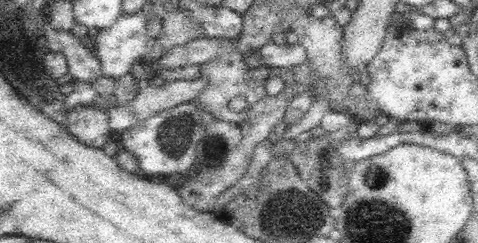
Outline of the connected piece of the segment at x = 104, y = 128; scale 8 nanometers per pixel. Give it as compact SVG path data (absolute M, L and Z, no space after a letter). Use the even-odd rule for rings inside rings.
M81 105L67 113L67 131L87 147L97 149L103 149L103 145L111 139L113 133L109 129L107 109L91 105Z

